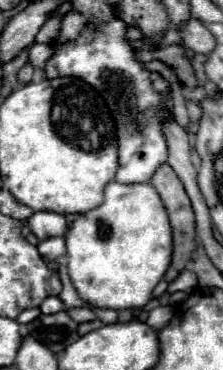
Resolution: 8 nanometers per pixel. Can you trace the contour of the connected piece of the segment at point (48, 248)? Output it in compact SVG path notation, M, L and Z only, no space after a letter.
M47 238L37 244L37 250L43 260L57 260L65 254L65 238Z

